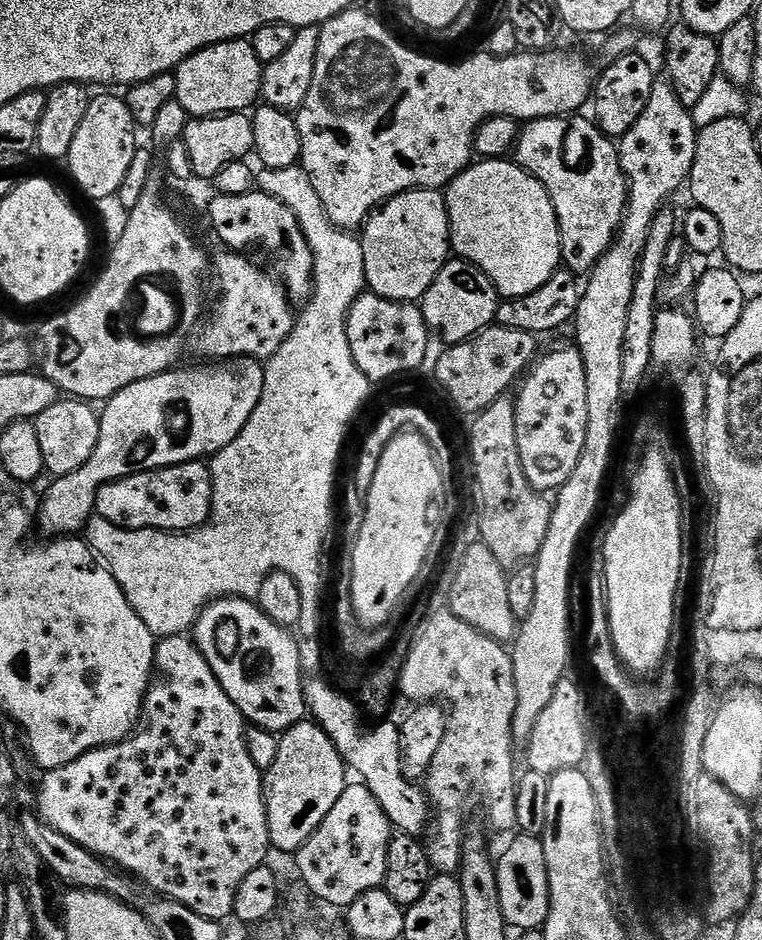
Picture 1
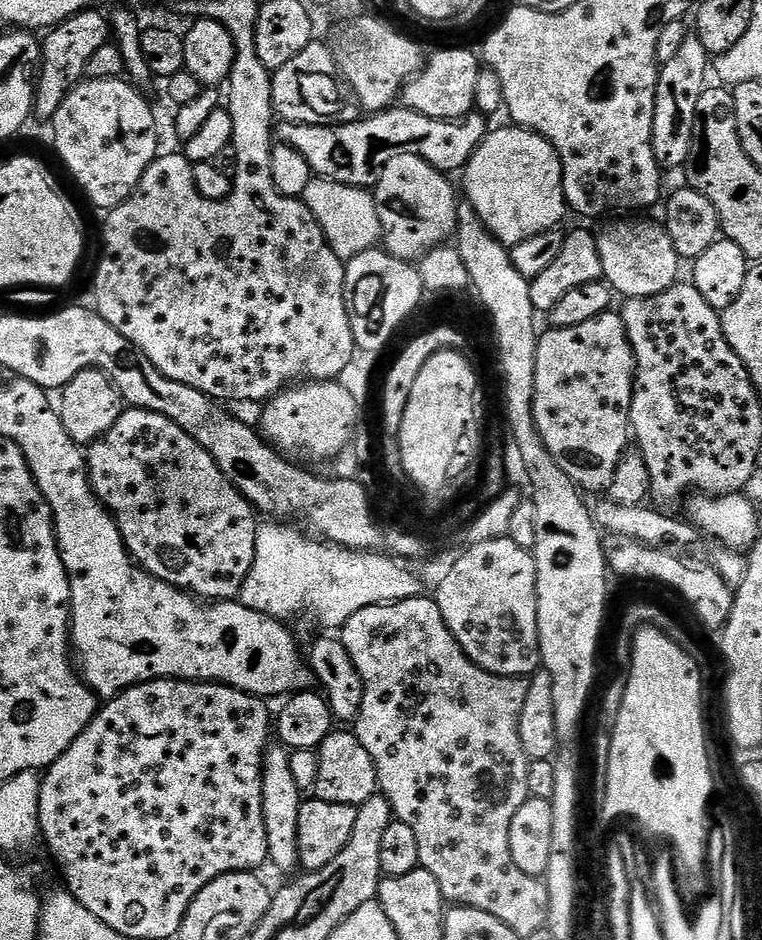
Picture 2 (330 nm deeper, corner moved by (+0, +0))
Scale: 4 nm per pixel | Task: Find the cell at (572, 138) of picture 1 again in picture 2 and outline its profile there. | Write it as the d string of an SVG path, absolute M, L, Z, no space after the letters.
M393 106L349 124L318 126L284 122L279 125L278 140L298 150L298 154L310 162L317 177L372 190L379 182L379 172L384 169L386 162L390 162L390 158L398 158L398 154L414 154L445 174L459 173L488 135L488 124L489 117L481 116L475 110L460 120L439 120L426 118L426 114L418 114L403 106Z

